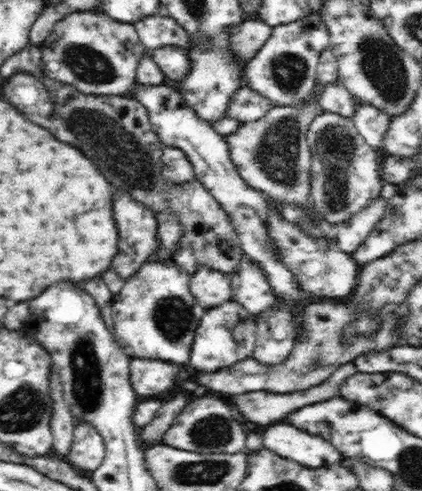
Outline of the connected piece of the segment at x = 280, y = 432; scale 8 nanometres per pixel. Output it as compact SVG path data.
M274 424L264 432L264 447L307 468L335 466L340 452L320 436L310 436L290 424Z

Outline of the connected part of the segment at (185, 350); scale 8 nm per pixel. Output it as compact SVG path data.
M148 260L138 272L125 279L124 286L113 296L112 302L112 333L124 353L131 358L147 358L174 362L176 365L188 364L191 346L193 345L196 327L204 316L202 308L190 290L190 276L174 261Z

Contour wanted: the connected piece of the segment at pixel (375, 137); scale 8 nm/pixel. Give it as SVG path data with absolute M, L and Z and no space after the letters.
M357 101L355 114L351 116L355 121L358 132L365 141L375 148L383 148L383 136L388 130L391 116L370 104Z

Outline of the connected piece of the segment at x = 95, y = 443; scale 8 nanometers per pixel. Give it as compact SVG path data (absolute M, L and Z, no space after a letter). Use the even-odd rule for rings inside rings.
M76 422L71 451L66 455L70 465L82 472L94 473L105 457L104 438L96 431L92 422Z

